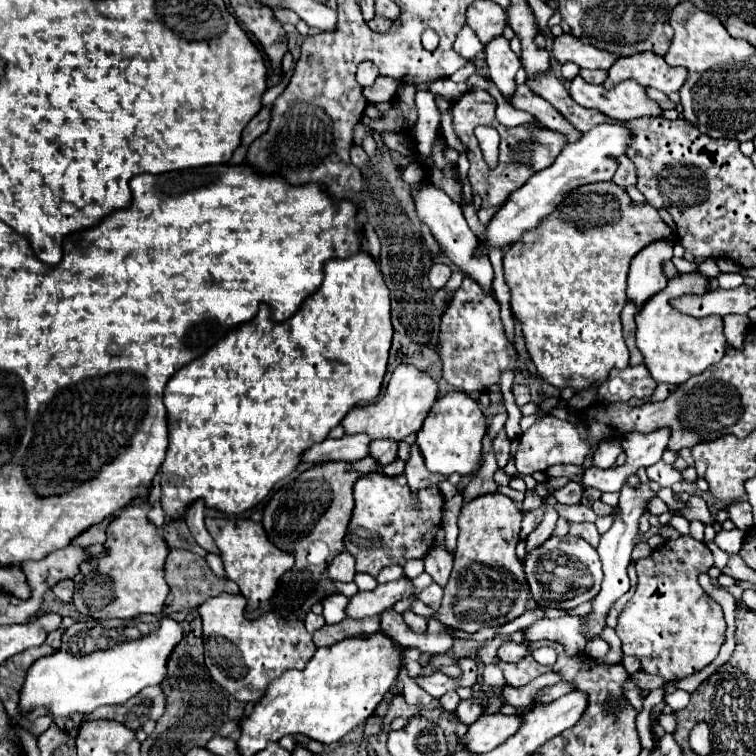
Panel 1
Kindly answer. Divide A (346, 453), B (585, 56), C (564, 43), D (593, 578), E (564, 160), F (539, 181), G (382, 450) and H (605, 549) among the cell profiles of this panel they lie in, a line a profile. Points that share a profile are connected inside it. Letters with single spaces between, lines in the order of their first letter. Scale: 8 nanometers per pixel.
A
B C
D
E F
G
H

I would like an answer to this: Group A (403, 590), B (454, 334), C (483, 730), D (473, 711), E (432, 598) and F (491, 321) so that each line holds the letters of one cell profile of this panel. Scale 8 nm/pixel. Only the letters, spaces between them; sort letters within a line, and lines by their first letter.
A
B F
C
D
E

